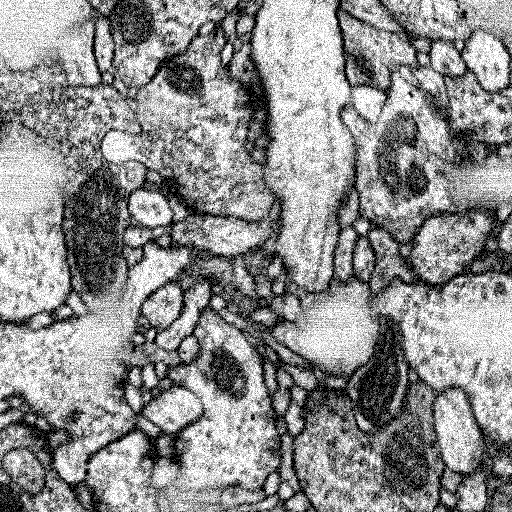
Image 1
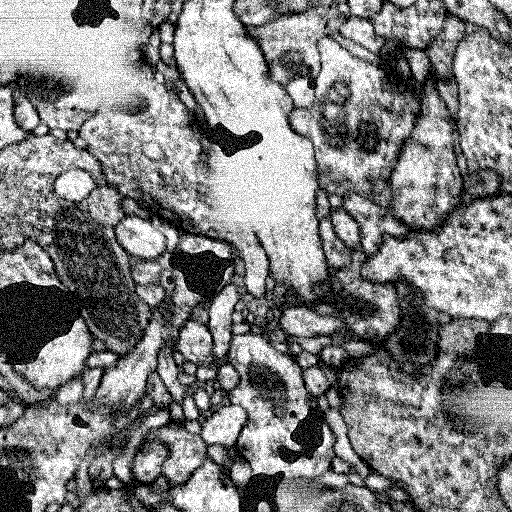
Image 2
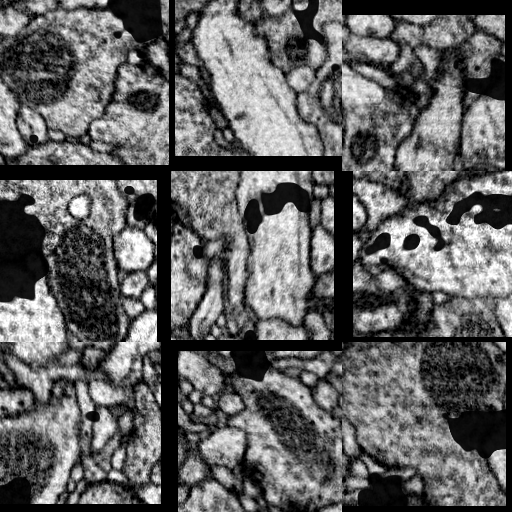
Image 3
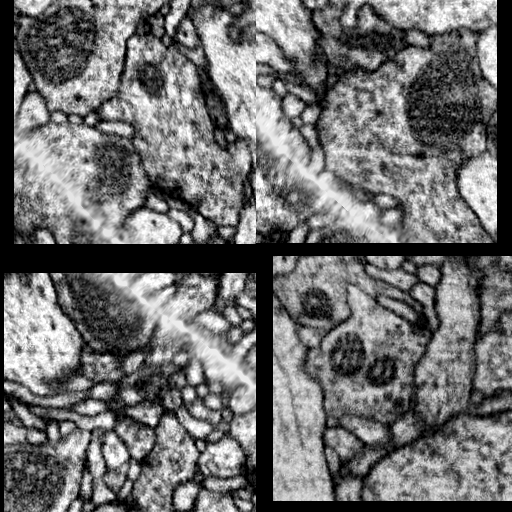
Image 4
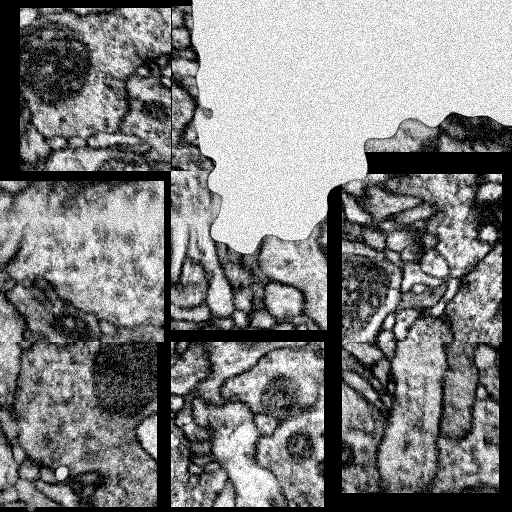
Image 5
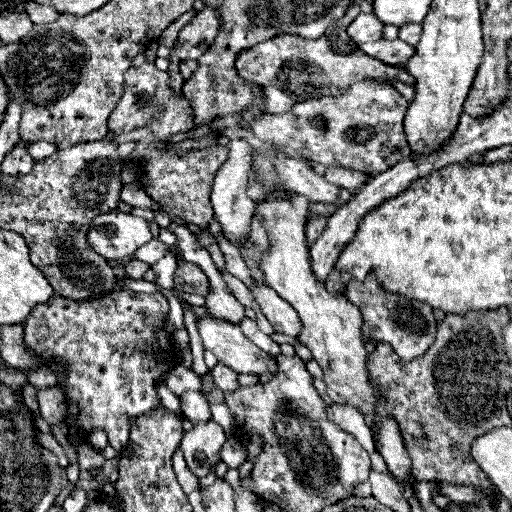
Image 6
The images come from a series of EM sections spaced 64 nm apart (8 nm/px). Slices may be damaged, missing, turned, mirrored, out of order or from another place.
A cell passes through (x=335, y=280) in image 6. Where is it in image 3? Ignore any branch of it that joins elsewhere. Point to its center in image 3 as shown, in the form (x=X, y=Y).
(x=326, y=253)

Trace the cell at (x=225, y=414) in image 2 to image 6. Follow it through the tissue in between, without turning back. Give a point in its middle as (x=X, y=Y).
(x=203, y=446)

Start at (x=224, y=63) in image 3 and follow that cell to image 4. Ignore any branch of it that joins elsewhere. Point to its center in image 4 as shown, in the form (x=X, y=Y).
(x=290, y=421)

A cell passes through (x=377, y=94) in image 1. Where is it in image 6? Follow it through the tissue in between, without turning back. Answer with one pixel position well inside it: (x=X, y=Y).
(x=276, y=102)

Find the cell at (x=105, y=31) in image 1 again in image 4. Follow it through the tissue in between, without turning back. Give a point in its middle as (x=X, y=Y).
(x=32, y=116)

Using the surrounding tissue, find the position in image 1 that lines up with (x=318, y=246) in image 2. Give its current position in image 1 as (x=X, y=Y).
(x=331, y=261)

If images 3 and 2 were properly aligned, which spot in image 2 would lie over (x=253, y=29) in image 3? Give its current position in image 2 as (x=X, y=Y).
(x=244, y=38)

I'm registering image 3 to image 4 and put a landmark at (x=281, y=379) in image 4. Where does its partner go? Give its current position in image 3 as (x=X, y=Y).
(x=273, y=128)

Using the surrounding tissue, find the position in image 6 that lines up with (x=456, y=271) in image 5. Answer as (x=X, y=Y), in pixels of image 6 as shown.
(x=118, y=437)

